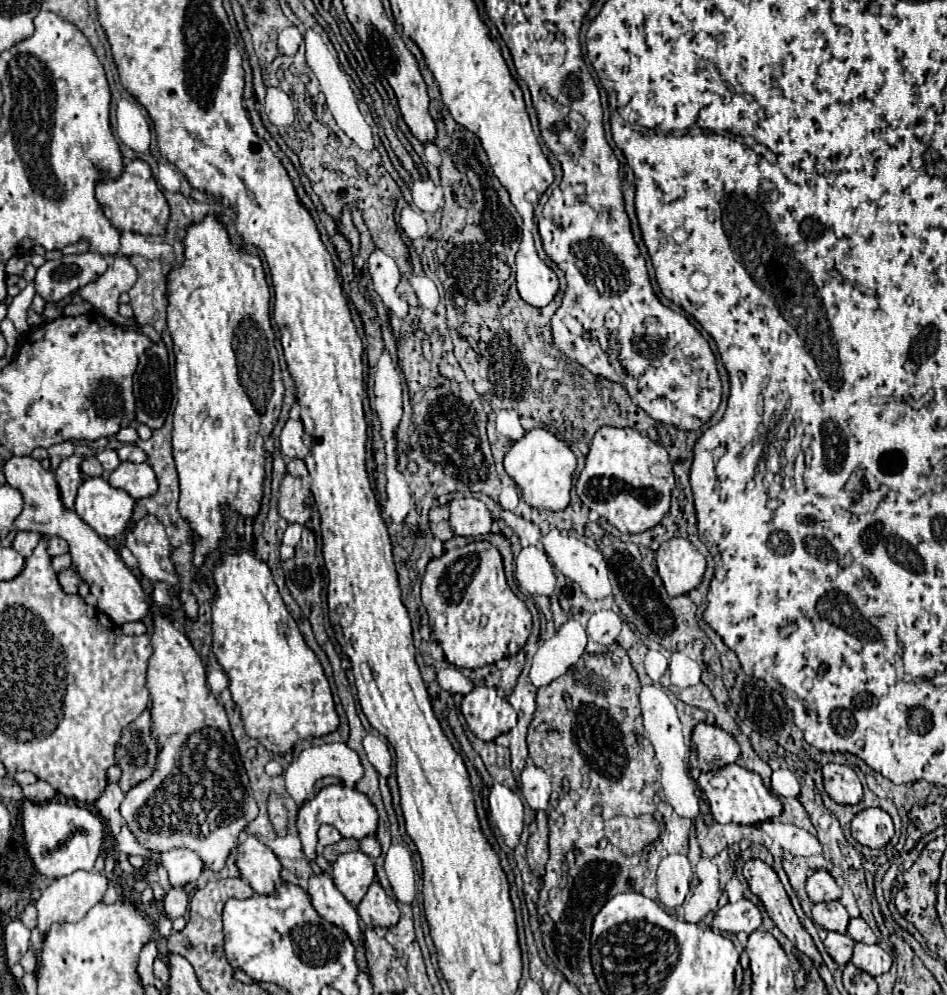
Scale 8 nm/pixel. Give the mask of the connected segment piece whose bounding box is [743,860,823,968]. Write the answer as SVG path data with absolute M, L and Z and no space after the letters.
M749 860L749 862L745 862L745 866L743 866L743 876L745 876L745 880L747 880L751 892L763 902L763 906L765 906L769 918L771 918L771 920L779 926L779 930L793 942L793 946L795 946L799 952L807 954L807 956L813 960L815 968L819 968L819 966L823 964L823 958L821 958L817 946L813 944L813 938L811 938L811 936L807 934L807 930L801 926L801 922L799 922L799 918L797 918L797 914L795 914L795 910L793 910L793 906L791 906L791 900L789 900L789 896L787 896L787 892L785 892L785 888L783 888L779 876L775 874L775 870L773 870L771 866L767 866L763 860Z

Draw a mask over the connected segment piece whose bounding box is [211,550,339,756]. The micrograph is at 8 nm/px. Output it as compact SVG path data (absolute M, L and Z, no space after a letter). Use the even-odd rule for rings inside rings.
M227 550L217 570L213 572L213 582L217 586L217 594L213 600L211 650L229 678L229 692L241 710L241 720L247 736L255 738L269 752L285 756L299 740L319 738L335 732L339 726L339 716L335 712L333 694L323 674L323 666L313 650L305 644L295 620L287 612L267 564L263 564L251 550L241 550L239 554ZM281 624L287 626L285 634L279 630Z

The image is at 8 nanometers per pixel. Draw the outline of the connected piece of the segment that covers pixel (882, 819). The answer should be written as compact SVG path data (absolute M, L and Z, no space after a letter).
M865 808L851 820L851 836L869 848L883 848L893 838L891 816L881 808Z

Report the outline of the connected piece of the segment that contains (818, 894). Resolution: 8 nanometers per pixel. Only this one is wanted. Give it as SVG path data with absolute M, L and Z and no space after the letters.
M815 870L807 878L807 894L813 902L829 902L841 898L841 888L827 870Z

